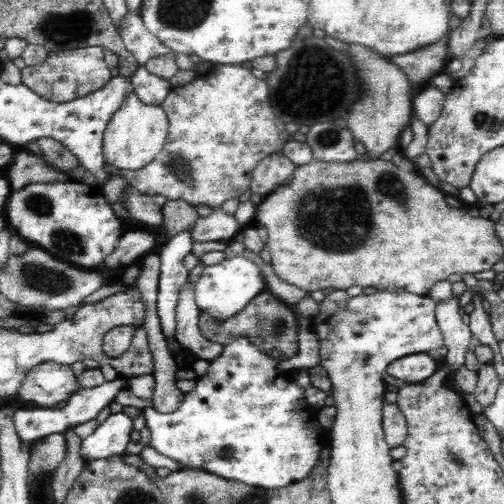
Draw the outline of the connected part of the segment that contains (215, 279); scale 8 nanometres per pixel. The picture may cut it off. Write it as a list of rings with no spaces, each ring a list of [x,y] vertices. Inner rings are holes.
[[[228,254],[213,265],[206,266],[197,281],[195,301],[201,312],[208,312],[214,320],[228,320],[236,316],[258,294],[266,290],[260,267],[243,254]]]

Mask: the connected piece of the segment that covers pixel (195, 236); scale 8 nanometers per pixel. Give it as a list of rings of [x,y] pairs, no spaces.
[[[221,208],[214,209],[206,218],[199,217],[191,226],[192,242],[214,242],[234,238],[243,230],[235,215],[228,215]]]

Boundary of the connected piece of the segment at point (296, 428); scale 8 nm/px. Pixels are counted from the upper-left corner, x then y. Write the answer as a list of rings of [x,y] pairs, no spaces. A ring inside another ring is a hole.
[[[244,338],[236,339],[225,344],[221,355],[218,356],[217,359],[207,361],[207,363],[209,364],[207,371],[197,376],[196,387],[190,390],[190,392],[184,393],[180,406],[174,412],[167,415],[157,415],[153,407],[145,407],[142,409],[142,415],[144,415],[144,419],[146,419],[145,426],[150,429],[150,447],[154,448],[158,453],[171,458],[174,462],[185,466],[188,470],[210,471],[216,476],[221,476],[226,480],[236,480],[260,488],[286,488],[291,484],[296,484],[300,482],[300,480],[304,480],[314,466],[316,466],[318,458],[320,458],[320,452],[322,452],[322,448],[327,443],[326,429],[321,427],[318,422],[318,410],[309,406],[308,401],[306,401],[306,395],[304,395],[304,390],[311,385],[308,369],[301,368],[298,371],[298,378],[292,381],[292,379],[288,379],[284,371],[278,369],[280,359],[272,359],[270,355],[262,354],[262,351],[258,351],[258,347],[254,347],[254,344]]]

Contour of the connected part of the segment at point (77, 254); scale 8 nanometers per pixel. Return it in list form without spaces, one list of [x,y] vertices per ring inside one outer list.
[[[52,182],[52,184],[30,184],[22,190],[12,191],[4,210],[4,218],[18,236],[32,246],[44,249],[57,261],[80,269],[98,269],[104,265],[105,258],[114,252],[124,232],[123,220],[118,218],[111,206],[102,196],[99,185],[88,186],[83,182]]]

